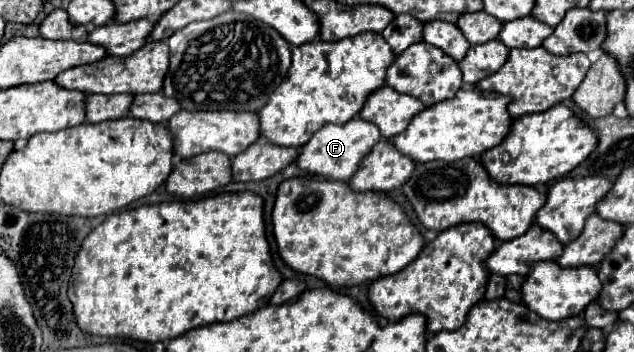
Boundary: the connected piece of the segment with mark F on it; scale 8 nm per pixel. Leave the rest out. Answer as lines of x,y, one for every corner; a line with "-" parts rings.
352,118
344,126
324,126
298,150
296,166
320,178
348,180
352,172
356,172
362,156
366,156
378,140
380,130
376,128
376,124
360,118

